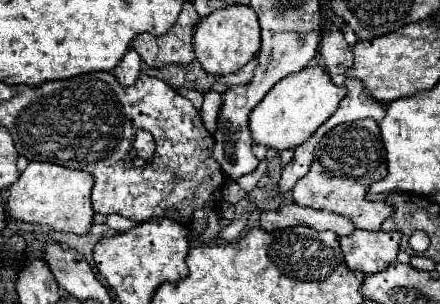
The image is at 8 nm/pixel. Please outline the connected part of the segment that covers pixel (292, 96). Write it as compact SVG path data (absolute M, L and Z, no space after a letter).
M320 66L304 68L304 72L296 72L292 76L286 76L252 110L250 124L248 124L252 140L256 144L262 144L266 148L274 148L278 152L294 150L296 146L306 142L338 110L344 96L346 96L346 88L336 86L330 80L330 74Z

